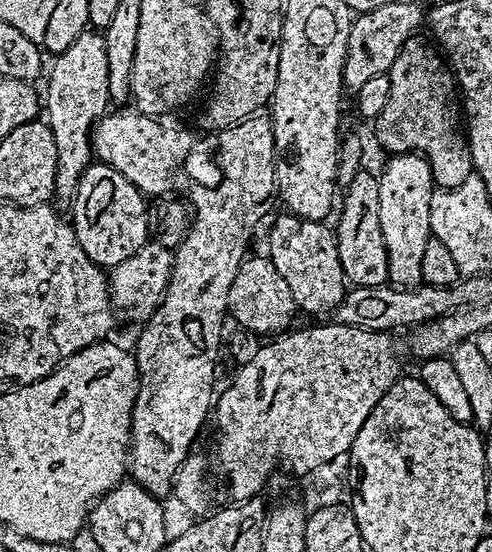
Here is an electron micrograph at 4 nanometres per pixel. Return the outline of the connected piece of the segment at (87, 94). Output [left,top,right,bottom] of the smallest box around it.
[44,29,112,201]

